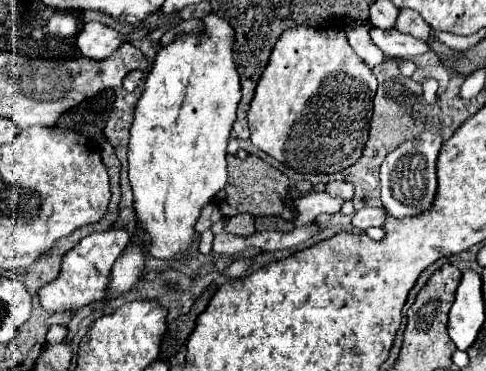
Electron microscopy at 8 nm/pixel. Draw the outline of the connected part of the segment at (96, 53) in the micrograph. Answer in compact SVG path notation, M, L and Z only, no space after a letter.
M88 22L80 30L76 42L82 56L100 60L108 58L108 54L112 54L124 42L124 36L102 22Z

